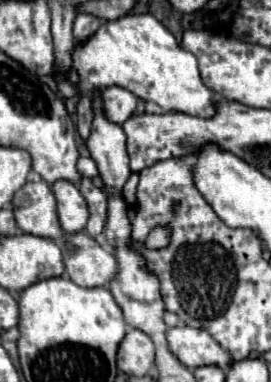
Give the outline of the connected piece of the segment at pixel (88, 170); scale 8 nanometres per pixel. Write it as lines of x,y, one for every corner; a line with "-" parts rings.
84,156
84,158
80,158
80,160
78,160
78,170
80,170
80,174
82,174
82,176
86,176
86,178
98,176
98,168
96,168
94,160
92,160
92,158
88,158
88,156

